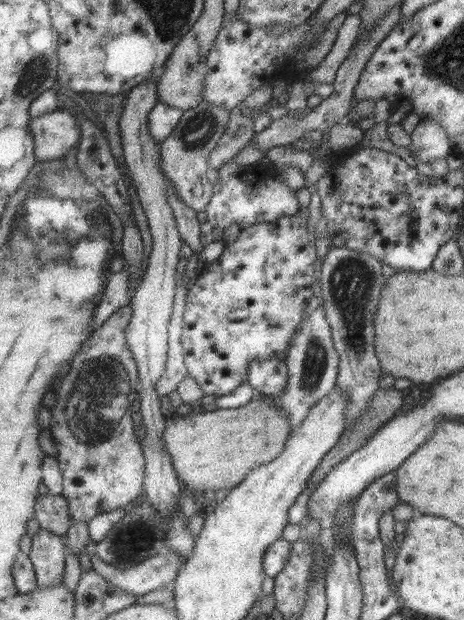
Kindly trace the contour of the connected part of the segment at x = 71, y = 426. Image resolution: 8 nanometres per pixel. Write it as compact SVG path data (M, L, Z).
M124 305L112 313L103 324L80 345L72 357L69 371L59 378L56 403L50 410L50 430L57 446L57 466L62 478L61 496L68 502L70 523L88 522L96 513L116 508L127 509L143 491L145 460L140 443L136 441L128 413L131 395L137 389L137 366L125 341L124 329L131 315L131 306Z

